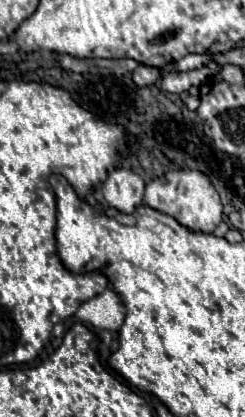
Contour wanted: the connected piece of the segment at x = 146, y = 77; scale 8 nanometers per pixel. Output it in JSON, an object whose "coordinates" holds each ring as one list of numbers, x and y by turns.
{"coordinates":[[140,64,132,76,134,76,134,82,138,84,138,87,152,86,152,84,158,82,160,70,158,68,152,68,152,66]]}

